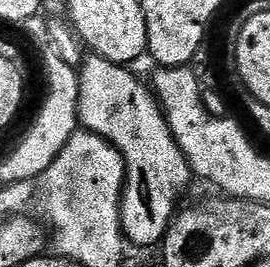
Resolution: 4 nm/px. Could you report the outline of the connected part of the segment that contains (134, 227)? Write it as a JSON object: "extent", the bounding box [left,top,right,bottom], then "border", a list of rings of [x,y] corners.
{"extent":[78,54,194,247],"border":[[[89,54],[88,60],[84,64],[79,64],[78,74],[80,76],[80,123],[82,124],[83,130],[93,131],[95,135],[100,135],[108,143],[113,143],[118,149],[118,153],[124,159],[124,195],[120,199],[120,220],[124,226],[124,238],[129,244],[137,243],[140,247],[152,247],[163,240],[164,234],[168,232],[168,224],[172,222],[174,216],[177,214],[178,206],[176,202],[180,199],[180,194],[188,187],[188,182],[193,182],[194,176],[192,174],[192,168],[188,166],[186,157],[182,153],[182,149],[176,144],[176,139],[172,135],[172,130],[168,128],[168,122],[164,116],[164,110],[161,107],[160,101],[157,99],[153,92],[153,88],[149,86],[147,82],[144,83],[139,79],[138,76],[132,72],[125,64],[122,63],[111,63],[102,58],[101,55]]]}

